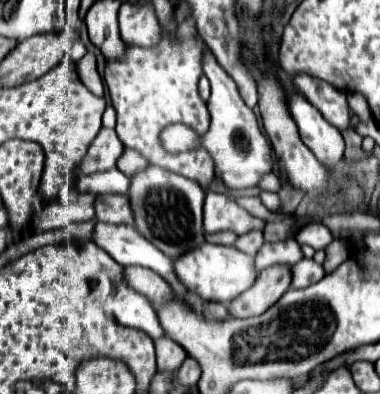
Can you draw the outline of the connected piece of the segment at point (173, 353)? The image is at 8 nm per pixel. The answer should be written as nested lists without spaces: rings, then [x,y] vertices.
[[[169,337],[155,339],[153,343],[155,343],[155,349],[159,351],[159,355],[157,355],[159,371],[175,371],[177,365],[181,365],[181,361],[187,357],[185,349],[181,349],[181,345],[171,341]]]

